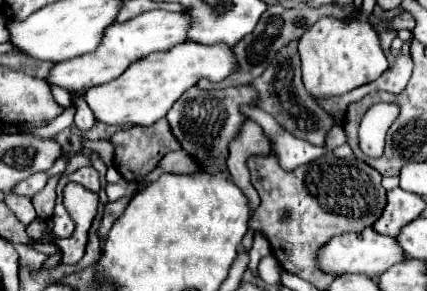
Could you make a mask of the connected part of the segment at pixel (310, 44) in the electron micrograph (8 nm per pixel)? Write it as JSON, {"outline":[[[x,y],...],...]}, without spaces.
{"outline":[[[333,17],[319,19],[299,39],[299,53],[305,89],[315,99],[341,97],[359,85],[375,81],[387,69],[387,59],[379,45],[379,35],[369,23],[363,25],[359,21],[343,23],[341,19]]]}

